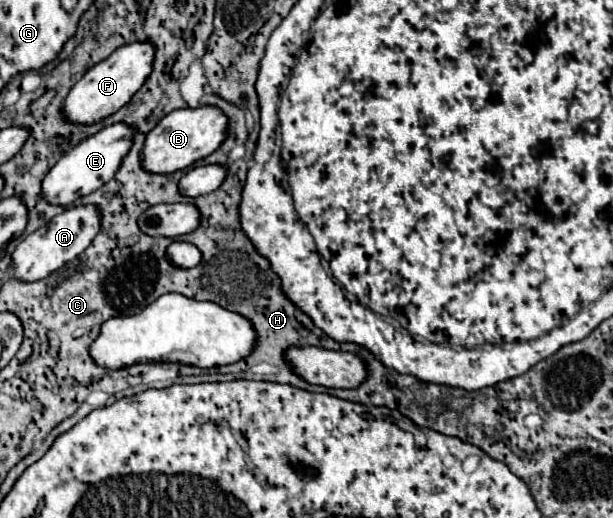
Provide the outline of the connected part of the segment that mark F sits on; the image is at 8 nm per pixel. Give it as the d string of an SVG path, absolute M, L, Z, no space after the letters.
M133 41L133 45L121 45L105 61L93 65L69 91L63 113L71 123L97 123L115 111L119 111L129 99L143 87L149 73L153 71L155 45L151 41Z

